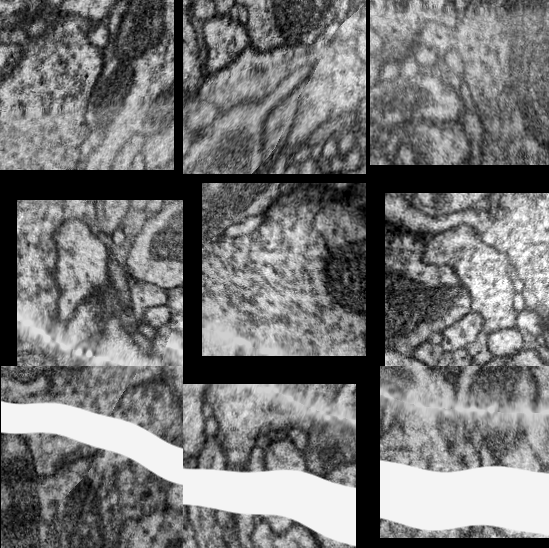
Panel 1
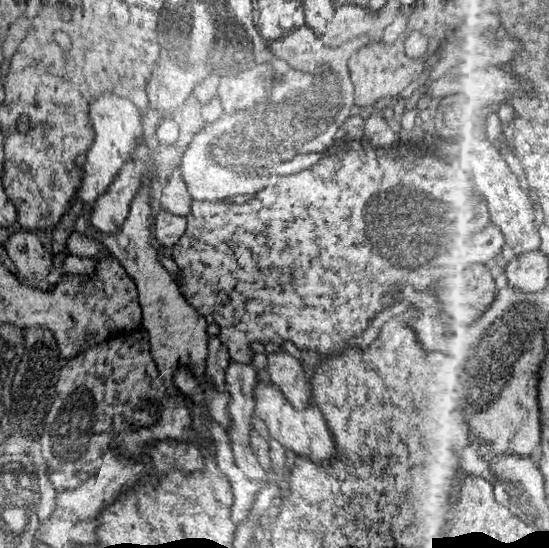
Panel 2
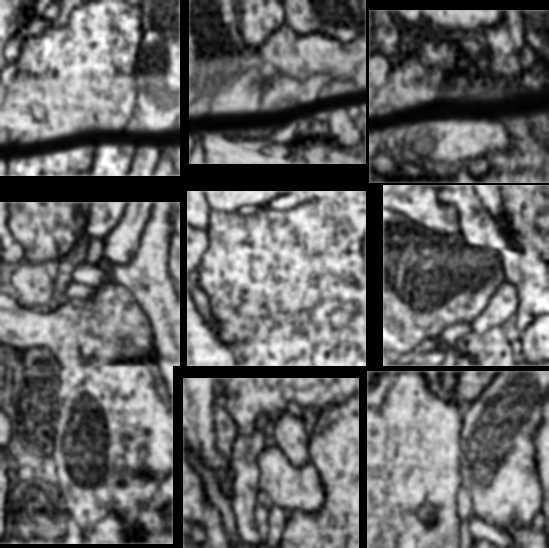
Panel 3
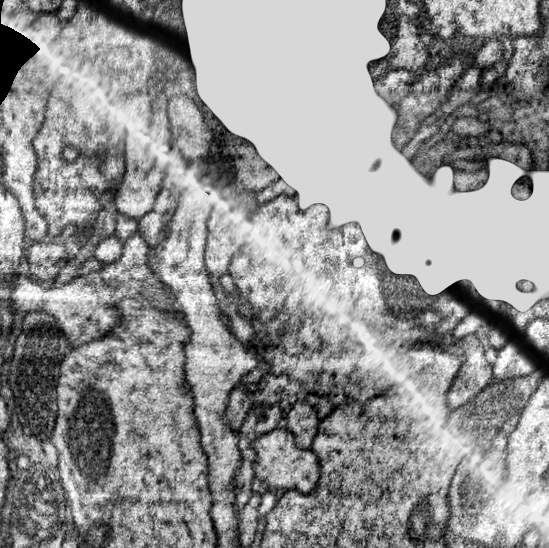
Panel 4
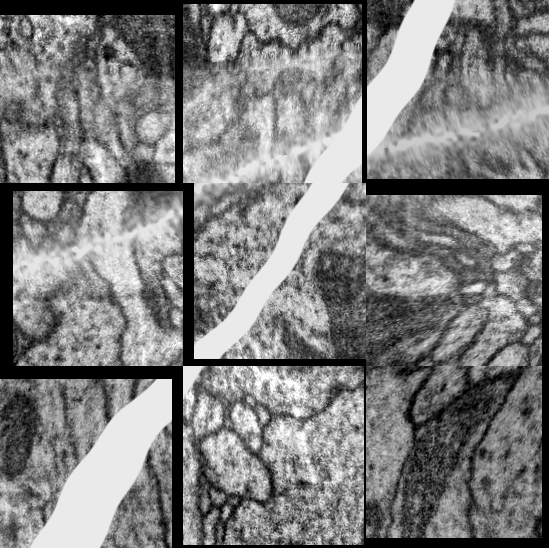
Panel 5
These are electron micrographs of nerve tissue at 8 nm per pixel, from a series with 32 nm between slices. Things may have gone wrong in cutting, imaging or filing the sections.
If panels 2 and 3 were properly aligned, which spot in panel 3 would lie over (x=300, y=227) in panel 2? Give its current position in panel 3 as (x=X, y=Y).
(x=302, y=266)

